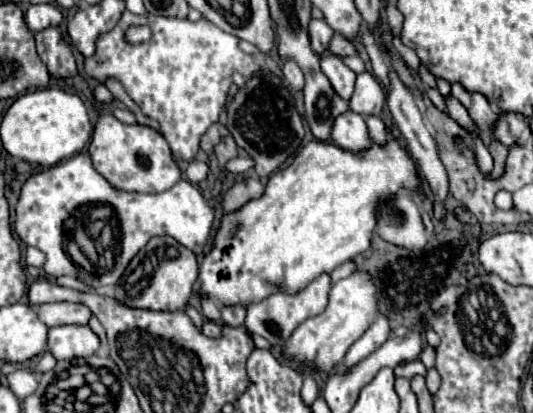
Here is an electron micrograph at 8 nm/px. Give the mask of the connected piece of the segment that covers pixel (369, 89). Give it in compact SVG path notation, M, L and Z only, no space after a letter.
M364 72L356 78L356 88L350 98L350 110L362 116L380 116L384 106L384 90L380 82Z

